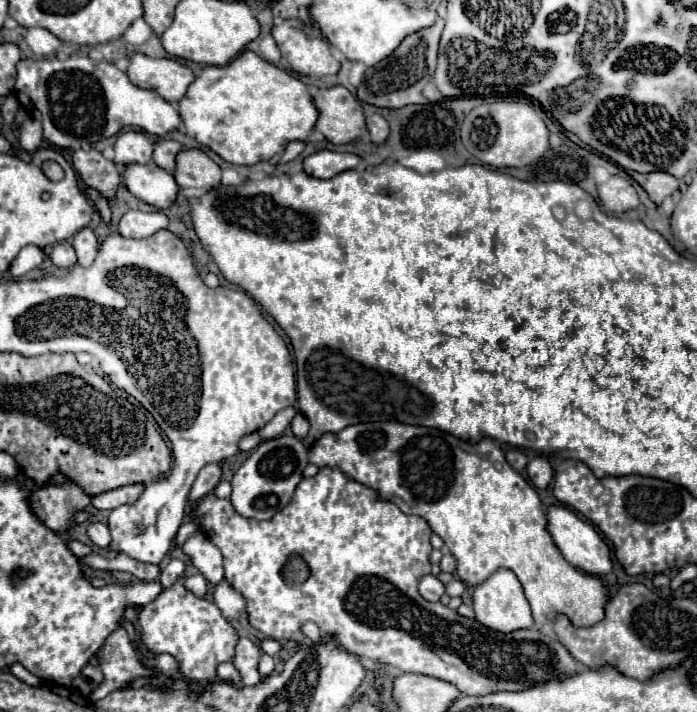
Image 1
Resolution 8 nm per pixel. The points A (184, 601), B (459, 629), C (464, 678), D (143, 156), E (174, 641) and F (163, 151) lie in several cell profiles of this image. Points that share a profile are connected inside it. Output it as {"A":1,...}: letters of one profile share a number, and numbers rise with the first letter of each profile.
{"A":1,"B":2,"C":2,"D":3,"E":1,"F":4}

